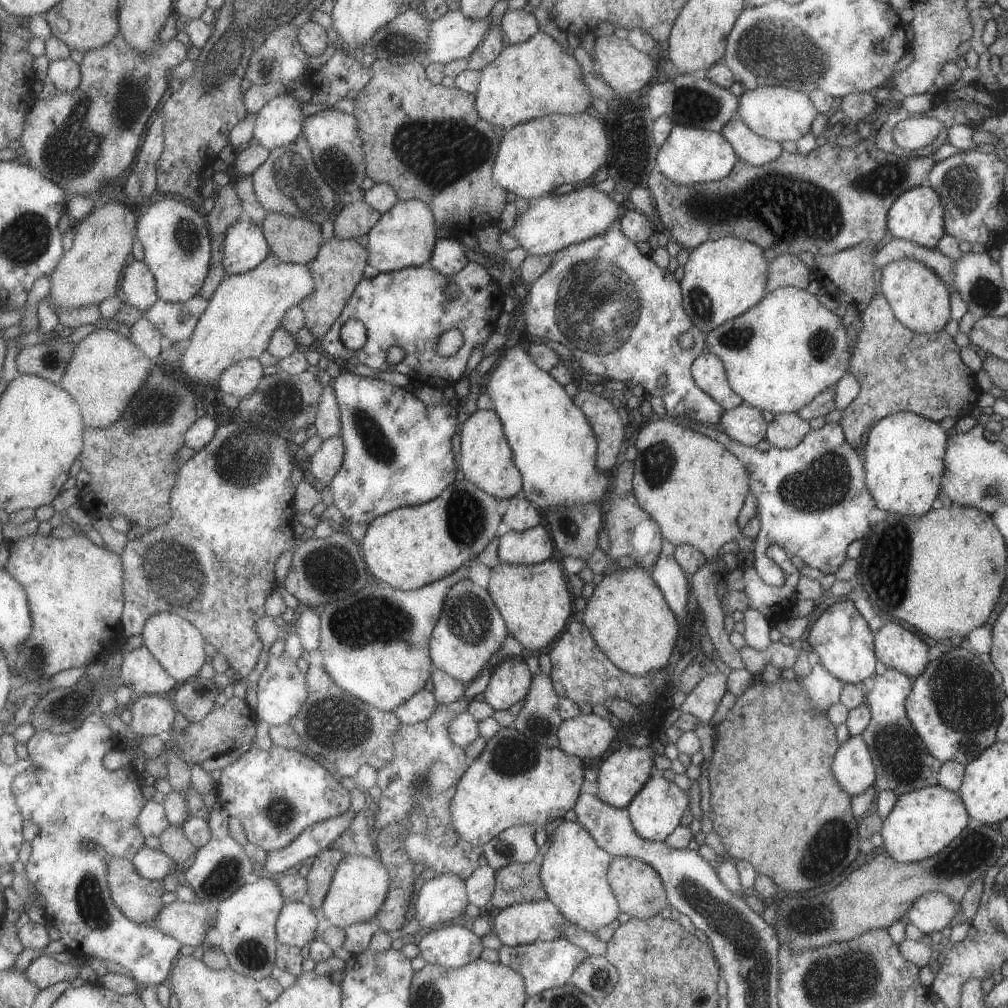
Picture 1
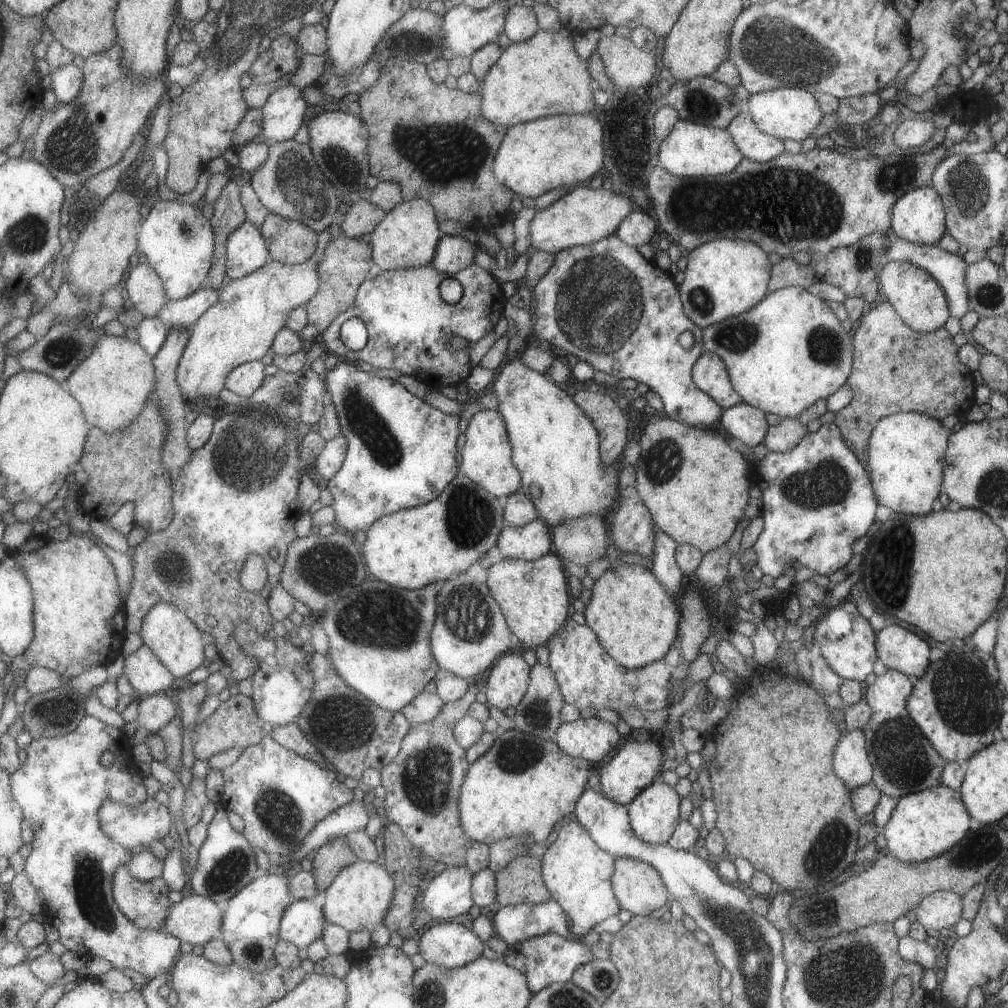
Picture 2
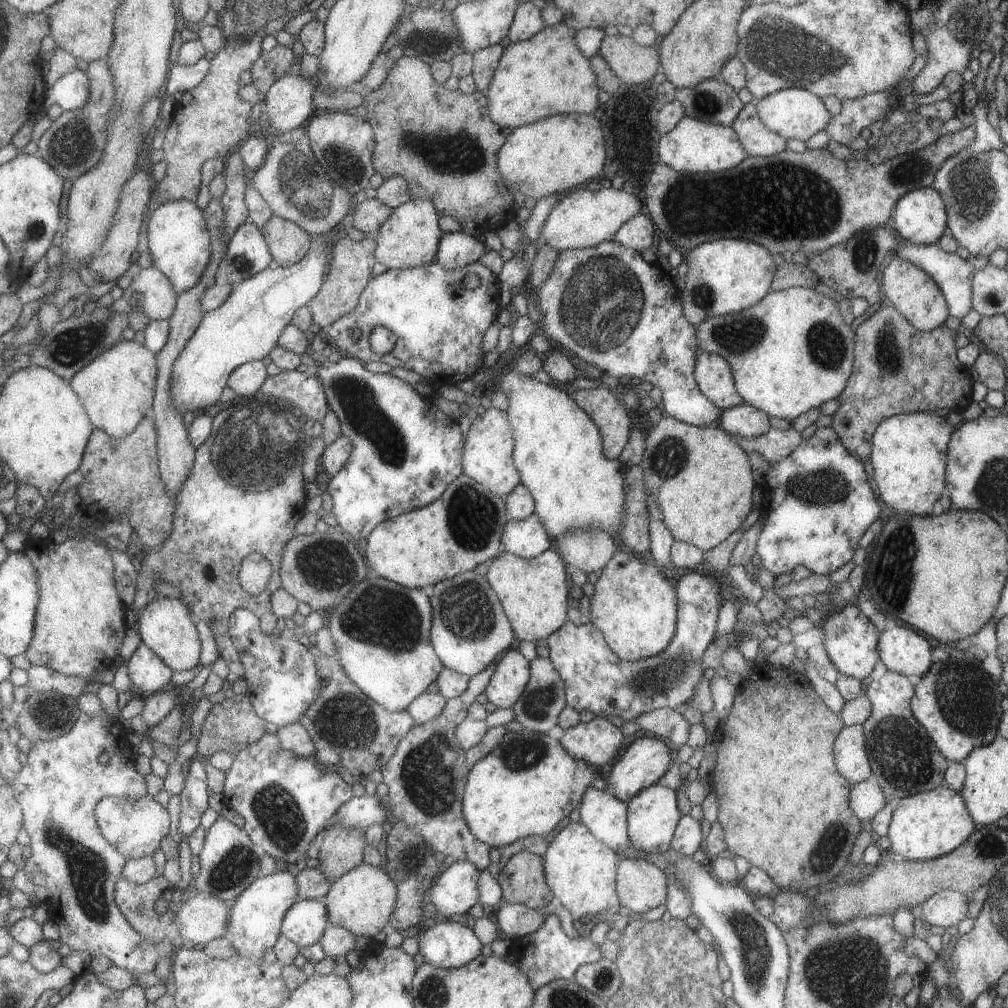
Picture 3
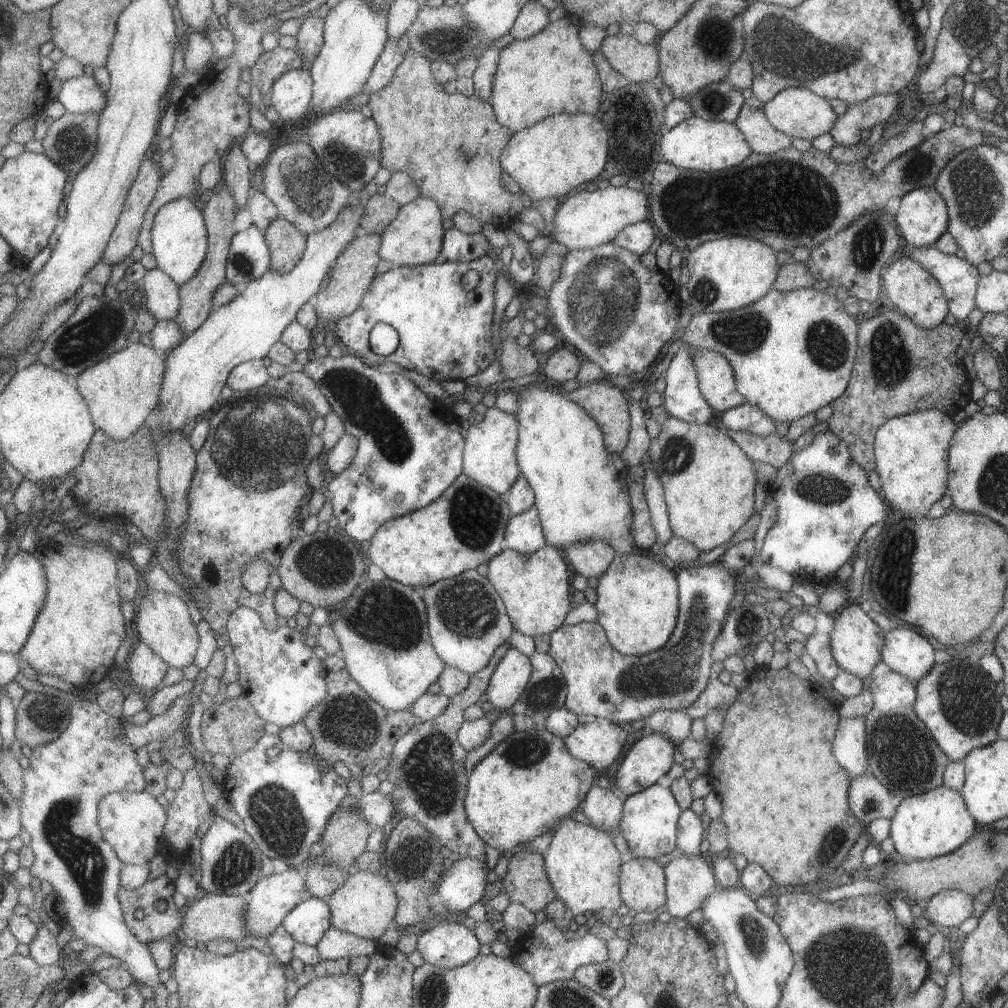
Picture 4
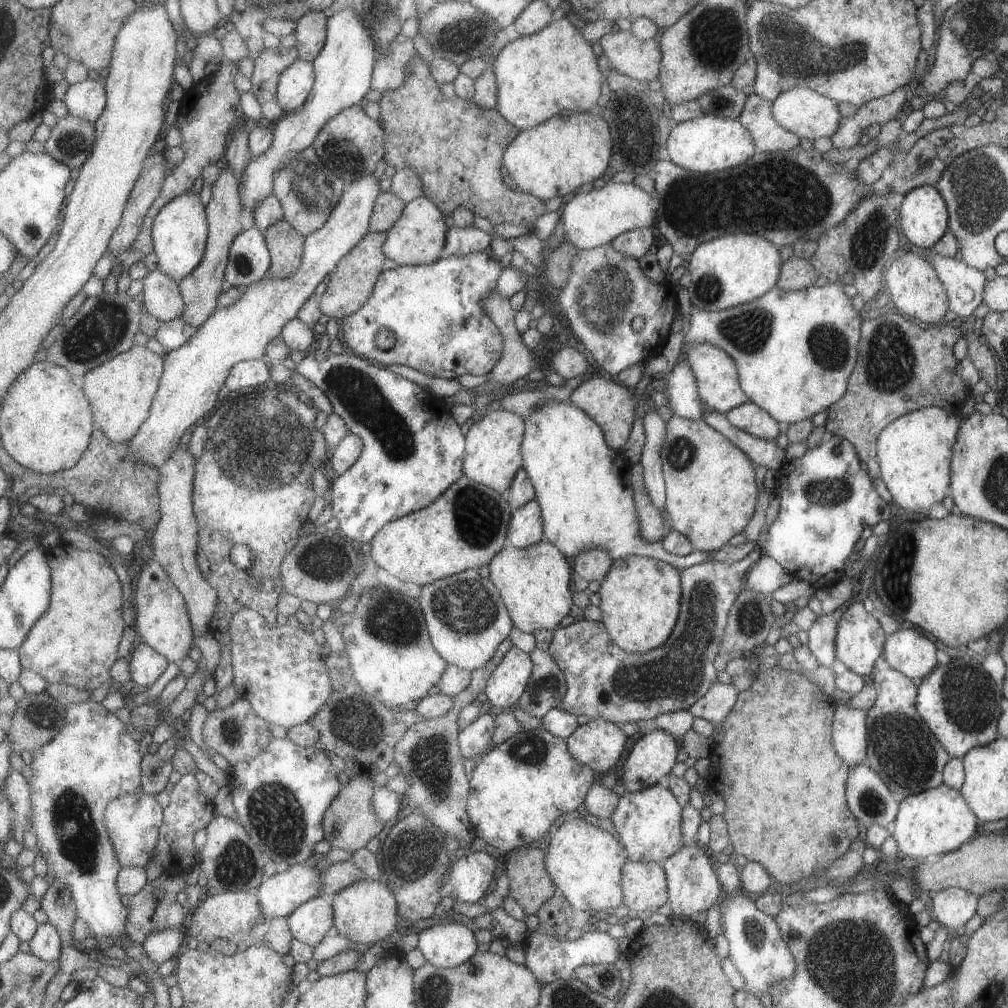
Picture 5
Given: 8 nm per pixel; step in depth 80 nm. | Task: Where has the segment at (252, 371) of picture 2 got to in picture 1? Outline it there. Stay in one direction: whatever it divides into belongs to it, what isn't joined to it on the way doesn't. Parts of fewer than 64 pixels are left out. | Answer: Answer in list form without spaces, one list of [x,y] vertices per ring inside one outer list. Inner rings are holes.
[[[245,359],[224,372],[219,388],[243,399],[257,392],[263,378],[263,364],[258,359]]]

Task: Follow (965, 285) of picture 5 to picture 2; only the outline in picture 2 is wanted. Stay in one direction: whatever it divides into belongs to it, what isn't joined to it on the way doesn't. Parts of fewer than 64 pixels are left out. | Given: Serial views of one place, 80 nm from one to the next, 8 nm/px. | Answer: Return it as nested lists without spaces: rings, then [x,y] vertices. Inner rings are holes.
[[[891,236],[889,246],[887,246],[887,250],[885,250],[885,262],[888,263],[891,261],[909,262],[914,266],[919,266],[919,268],[925,270],[927,274],[933,276],[945,294],[951,317],[960,319],[965,313],[970,311],[967,302],[967,291],[965,290],[965,280],[963,280],[965,262],[959,255],[949,254],[949,252],[945,252],[945,250],[939,248],[937,244],[915,244],[898,238],[897,236]]]

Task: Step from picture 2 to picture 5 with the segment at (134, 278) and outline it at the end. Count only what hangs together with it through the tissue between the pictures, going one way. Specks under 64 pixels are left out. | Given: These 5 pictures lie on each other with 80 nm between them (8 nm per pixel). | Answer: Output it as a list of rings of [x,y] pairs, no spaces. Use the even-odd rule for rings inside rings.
[[[157,269],[143,282],[144,291],[140,298],[147,312],[163,323],[182,318],[186,302],[180,284],[172,276]]]

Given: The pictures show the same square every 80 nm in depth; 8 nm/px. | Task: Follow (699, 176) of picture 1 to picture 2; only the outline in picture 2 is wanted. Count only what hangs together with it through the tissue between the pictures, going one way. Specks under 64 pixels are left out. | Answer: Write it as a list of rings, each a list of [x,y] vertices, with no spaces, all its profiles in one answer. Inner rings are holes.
[[[678,120],[665,140],[659,144],[659,166],[679,178],[719,176],[733,171],[743,156],[725,129],[713,128],[687,120]]]

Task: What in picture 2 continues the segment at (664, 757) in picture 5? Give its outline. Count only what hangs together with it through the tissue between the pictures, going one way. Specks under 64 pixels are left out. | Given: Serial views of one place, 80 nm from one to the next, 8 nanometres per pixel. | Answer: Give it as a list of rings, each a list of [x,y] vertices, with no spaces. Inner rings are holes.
[[[649,738],[646,742],[627,742],[599,770],[601,794],[613,803],[627,805],[642,789],[659,779],[663,756],[661,746],[657,742],[651,742]]]

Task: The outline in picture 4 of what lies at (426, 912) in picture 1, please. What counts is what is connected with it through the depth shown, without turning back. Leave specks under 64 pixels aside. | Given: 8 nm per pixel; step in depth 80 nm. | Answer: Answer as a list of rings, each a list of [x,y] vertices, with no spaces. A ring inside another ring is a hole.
[[[460,858],[450,866],[448,871],[443,873],[435,892],[439,892],[441,895],[441,902],[447,907],[446,913],[461,912],[469,908],[470,904],[484,901],[484,890],[485,886],[487,886],[485,882],[487,870],[485,862],[478,858]]]

